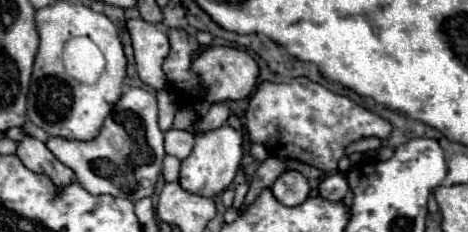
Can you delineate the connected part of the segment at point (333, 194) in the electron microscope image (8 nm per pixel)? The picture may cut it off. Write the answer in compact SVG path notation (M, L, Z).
M331 173L331 175L325 175L319 183L319 195L323 199L329 199L329 201L341 201L347 193L347 179L343 173Z

